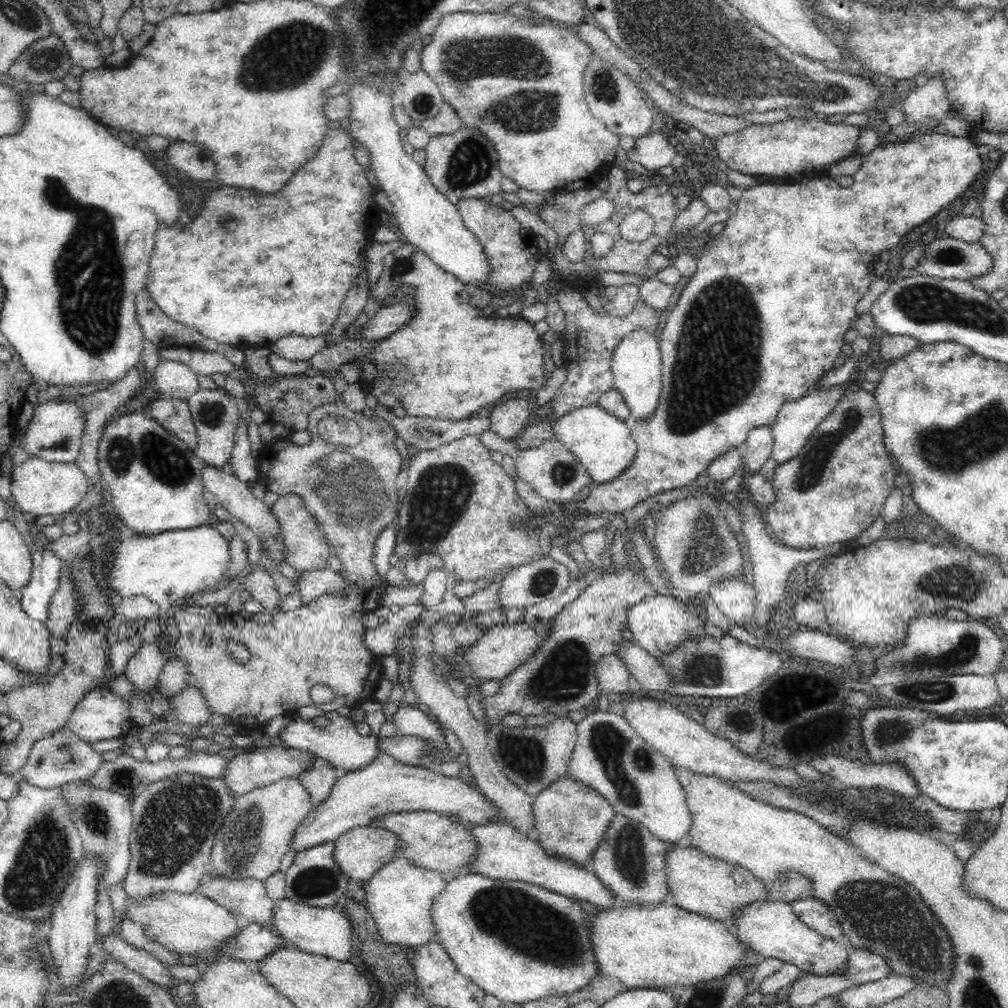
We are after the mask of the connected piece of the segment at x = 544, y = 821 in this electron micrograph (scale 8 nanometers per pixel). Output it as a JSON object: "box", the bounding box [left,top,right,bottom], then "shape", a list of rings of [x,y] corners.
{"box":[533,778,615,865],"shape":[[[565,778],[552,783],[533,801],[533,818],[540,836],[537,841],[546,852],[563,856],[576,864],[590,865],[592,851],[604,836],[609,820],[615,814],[613,806],[591,786]]]}

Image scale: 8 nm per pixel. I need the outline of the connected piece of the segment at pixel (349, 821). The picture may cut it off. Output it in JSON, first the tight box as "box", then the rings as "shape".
{"box":[291,755,507,852],"shape":[[[379,755],[362,769],[341,773],[329,797],[300,823],[291,842],[292,850],[299,852],[322,842],[337,841],[353,828],[375,826],[386,815],[410,811],[434,811],[447,817],[459,816],[460,820],[474,827],[488,823],[507,824],[499,808],[462,778],[442,775],[435,768],[405,766],[392,756]]]}

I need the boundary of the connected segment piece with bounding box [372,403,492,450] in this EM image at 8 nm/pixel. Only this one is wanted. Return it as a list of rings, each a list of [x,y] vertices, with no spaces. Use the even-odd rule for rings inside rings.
[[[375,403],[372,405],[377,416],[391,424],[396,436],[402,438],[407,444],[413,444],[419,450],[450,444],[452,440],[464,436],[480,436],[492,430],[489,415],[485,418],[471,417],[457,421],[408,414],[397,417],[388,407]]]

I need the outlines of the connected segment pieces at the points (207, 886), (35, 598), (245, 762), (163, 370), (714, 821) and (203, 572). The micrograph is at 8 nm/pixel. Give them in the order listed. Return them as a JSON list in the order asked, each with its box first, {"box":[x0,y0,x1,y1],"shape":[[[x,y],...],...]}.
[{"box":[198,874,276,926],"shape":[[[206,874],[201,880],[198,890],[201,894],[209,897],[217,904],[222,905],[234,917],[244,917],[248,922],[262,926],[271,926],[276,916],[275,902],[268,896],[265,883],[254,879],[226,879],[224,877],[210,877]]]},{"box":[18,536,61,622],"shape":[[[40,536],[34,544],[30,577],[22,586],[18,599],[28,617],[37,622],[48,622],[48,609],[52,595],[61,580],[61,560],[46,549],[49,540]]]},{"box":[224,746,320,796],"shape":[[[270,746],[267,748],[243,750],[236,757],[232,758],[224,770],[224,782],[230,789],[232,796],[244,796],[255,788],[265,787],[270,783],[280,780],[290,780],[290,778],[298,778],[304,772],[310,772],[316,764],[316,760],[320,758],[302,750],[294,750],[294,748],[286,748],[286,746]]]},{"box":[151,361,198,400],"shape":[[[160,361],[151,378],[160,396],[166,400],[186,399],[198,390],[198,375],[180,361]]]},{"box":[676,768,955,986],"shape":[[[676,768],[676,775],[684,788],[689,806],[692,826],[687,834],[690,846],[696,847],[709,857],[744,867],[764,884],[783,879],[790,873],[798,873],[812,881],[812,896],[826,905],[836,916],[848,946],[870,951],[886,961],[890,975],[910,976],[916,986],[946,986],[955,967],[955,948],[943,924],[932,914],[932,909],[909,882],[886,872],[858,852],[858,849],[844,837],[820,826],[813,818],[794,810],[776,808],[732,787],[730,783],[710,776],[700,776],[684,768]]]},{"box":[101,523,230,635],"shape":[[[213,523],[186,530],[168,530],[156,532],[156,534],[134,534],[125,540],[121,540],[119,536],[116,536],[116,540],[112,539],[104,545],[101,554],[102,578],[109,592],[116,592],[122,598],[142,594],[154,604],[158,604],[157,623],[161,630],[160,634],[165,635],[170,626],[170,621],[175,621],[175,616],[168,619],[168,614],[165,616],[165,612],[178,598],[184,598],[186,594],[200,592],[206,586],[220,585],[222,574],[230,564],[230,551],[228,551],[228,548],[229,541],[226,541],[218,533]]]}]

